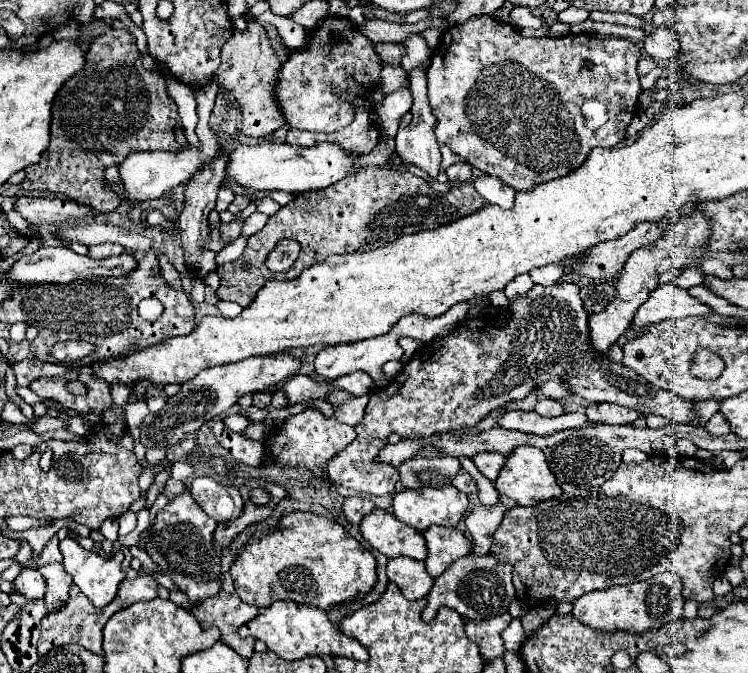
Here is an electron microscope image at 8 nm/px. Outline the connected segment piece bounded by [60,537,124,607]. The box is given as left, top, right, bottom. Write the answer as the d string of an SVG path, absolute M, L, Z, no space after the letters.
M66 537L60 541L60 553L64 557L64 569L72 575L72 581L92 601L94 607L104 607L116 597L118 585L124 579L120 567L124 559L122 551L118 551L116 557L108 561L96 551L88 551Z

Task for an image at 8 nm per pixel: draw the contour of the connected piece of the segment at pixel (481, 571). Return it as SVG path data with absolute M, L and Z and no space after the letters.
M468 553L462 559L454 561L440 577L434 579L434 585L426 597L426 607L422 619L430 621L440 607L450 607L460 613L464 619L488 619L508 611L508 605L514 597L512 585L512 567L508 563L496 561L492 555Z

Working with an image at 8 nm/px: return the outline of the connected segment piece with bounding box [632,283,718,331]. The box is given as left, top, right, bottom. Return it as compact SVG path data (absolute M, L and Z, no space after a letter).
M674 283L658 285L648 301L636 311L634 315L634 329L642 329L650 323L666 321L666 319L680 319L688 315L718 315L712 307L702 303L698 297L692 297L688 289L682 289Z

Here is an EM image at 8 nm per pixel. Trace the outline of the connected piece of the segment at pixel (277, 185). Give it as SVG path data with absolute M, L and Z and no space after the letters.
M266 143L266 145L240 145L232 155L226 167L226 179L232 177L240 185L256 189L256 191L272 191L282 189L286 193L304 193L312 189L324 189L348 175L356 175L360 167L356 161L360 155L354 155L340 147L338 143L318 143L314 147L292 147L288 143Z

